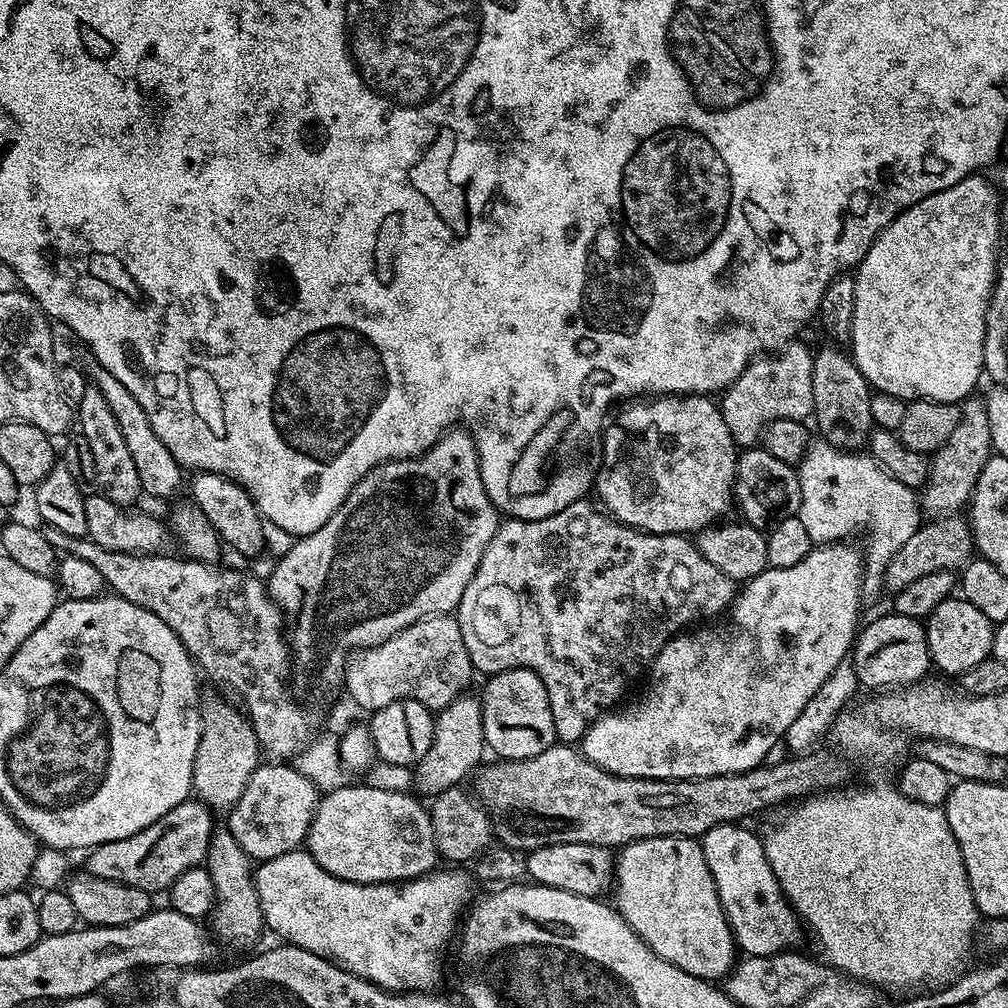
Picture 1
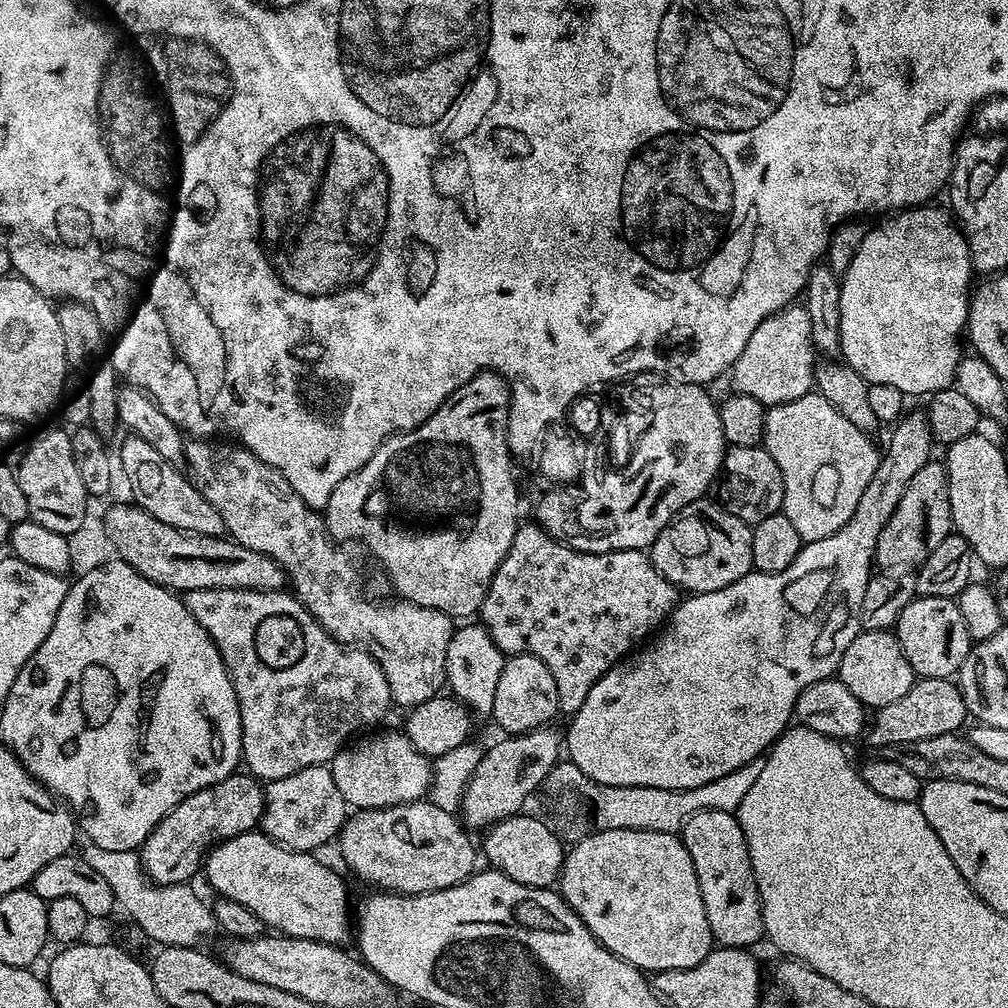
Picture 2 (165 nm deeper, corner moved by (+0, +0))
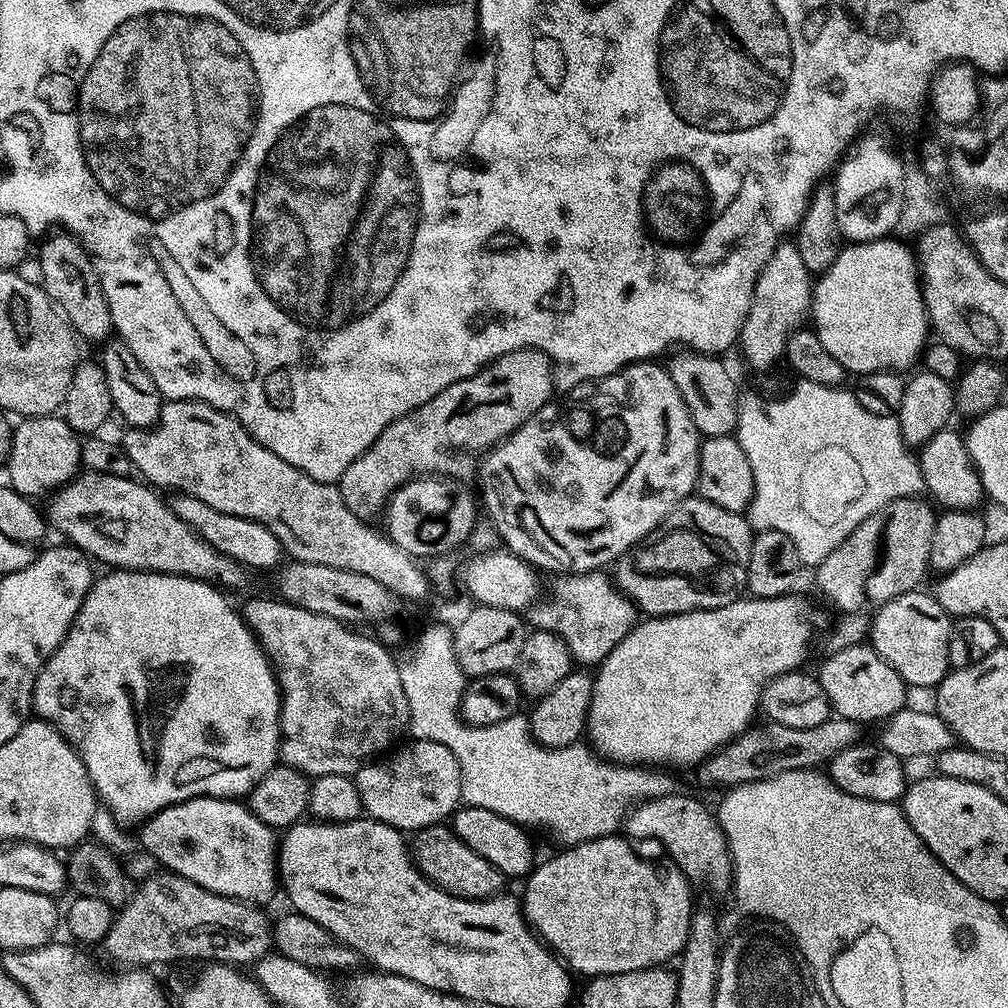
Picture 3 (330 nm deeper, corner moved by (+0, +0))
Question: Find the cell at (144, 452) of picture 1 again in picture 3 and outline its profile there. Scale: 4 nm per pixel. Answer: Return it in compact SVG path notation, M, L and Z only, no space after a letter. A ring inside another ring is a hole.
M176 494L173 497L171 497L170 503L174 514L178 514L178 518L182 518L182 522L186 522L186 526L190 526L203 540L210 542L210 546L214 546L214 550L234 558L249 570L255 570L255 568L276 570L281 567L286 556L284 547L278 542L278 538L274 538L274 534L270 534L270 530L266 530L266 526L262 526L250 518L222 514L222 510L214 510L214 506L187 494Z

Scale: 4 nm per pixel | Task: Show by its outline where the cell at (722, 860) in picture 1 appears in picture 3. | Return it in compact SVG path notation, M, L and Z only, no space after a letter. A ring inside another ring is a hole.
M673 794L657 800L637 804L628 813L622 828L633 841L657 840L669 852L675 864L689 881L701 880L716 892L727 893L732 886L732 855L728 853L728 838L725 836L715 811L707 808L692 796Z

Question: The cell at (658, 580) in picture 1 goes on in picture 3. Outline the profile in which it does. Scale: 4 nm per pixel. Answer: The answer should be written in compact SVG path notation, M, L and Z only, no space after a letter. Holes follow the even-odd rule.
M597 570L557 575L553 579L556 581L552 584L552 593L537 599L526 612L527 623L533 629L558 634L558 638L566 642L573 661L580 666L599 666L638 623L636 605L604 574Z

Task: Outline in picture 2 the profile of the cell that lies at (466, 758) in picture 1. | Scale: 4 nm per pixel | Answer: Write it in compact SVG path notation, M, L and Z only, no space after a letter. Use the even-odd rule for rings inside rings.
M479 622L461 624L464 625L461 628L459 625L453 631L450 646L446 646L446 674L444 678L451 695L464 701L477 717L488 718L492 714L494 690L498 690L498 678L502 678L506 656L496 645L494 638L490 638L490 634L484 629L483 624Z

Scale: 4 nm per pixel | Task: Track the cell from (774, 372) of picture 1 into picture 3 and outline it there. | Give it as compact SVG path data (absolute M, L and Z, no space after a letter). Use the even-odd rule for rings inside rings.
M777 243L774 254L770 254L756 280L752 305L740 331L738 348L744 351L750 367L764 372L785 359L787 339L809 319L813 287L813 277L806 270L806 262L802 262L795 243Z

